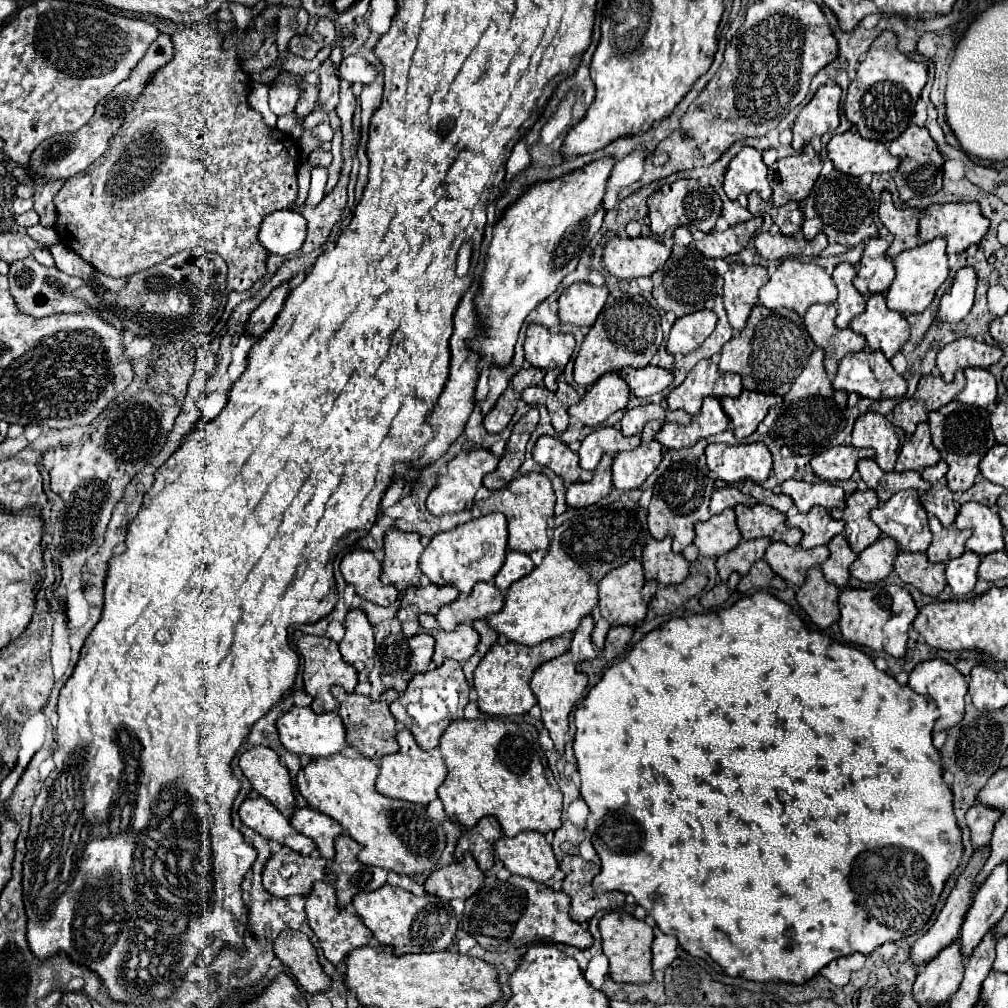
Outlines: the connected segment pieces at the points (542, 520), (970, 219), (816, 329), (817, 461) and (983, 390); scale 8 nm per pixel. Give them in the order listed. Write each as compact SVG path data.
M525 474L525 476L517 476L511 480L511 484L507 484L501 490L491 492L491 496L487 500L479 500L473 504L471 514L473 518L485 516L489 512L503 512L507 516L507 524L509 524L509 550L517 550L517 552L533 552L533 550L547 550L549 548L549 538L547 538L547 522L553 516L553 506L555 506L555 492L551 486L551 480L545 474Z
M931 204L919 220L919 236L923 242L933 238L947 240L947 254L961 254L971 244L979 244L989 230L989 220L981 214L979 204Z
M813 304L805 314L805 326L809 326L811 340L825 350L825 370L829 374L837 372L843 356L861 352L865 348L863 336L855 334L851 328L839 330L833 324L835 316L837 310L833 304Z
M833 446L823 450L811 460L813 472L827 482L843 482L853 476L857 470L857 460L874 458L875 451L872 448L857 450L853 446Z
M967 368L967 386L957 394L957 400L963 404L987 408L997 402L997 380L985 368Z

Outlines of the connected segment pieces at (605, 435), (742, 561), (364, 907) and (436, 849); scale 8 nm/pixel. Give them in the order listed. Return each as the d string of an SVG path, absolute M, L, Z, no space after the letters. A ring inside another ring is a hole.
M611 426L593 430L581 442L579 466L585 468L585 470L595 470L595 466L599 464L603 454L613 454L615 456L617 452L623 450L623 440L625 440L625 436L621 434L621 430L615 430Z
M757 538L757 540L743 540L737 548L733 548L731 552L727 552L723 558L717 560L717 570L723 582L727 582L731 572L739 572L741 576L749 572L749 568L763 558L765 550L769 548L771 540L767 538Z
M389 884L373 892L363 892L353 898L355 912L361 916L363 924L373 932L379 944L393 946L395 954L409 952L439 952L447 950L457 932L457 918L447 900L423 894L415 896L409 890L393 888Z
M333 754L329 758L311 760L303 766L297 774L297 788L311 808L337 820L343 830L363 846L357 856L363 864L381 866L409 876L429 872L435 868L445 848L441 824L427 814L425 806L381 796L375 790L377 774L379 768L369 758Z

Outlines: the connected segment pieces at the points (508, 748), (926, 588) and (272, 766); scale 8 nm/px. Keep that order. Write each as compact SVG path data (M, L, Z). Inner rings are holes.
M495 718L453 720L439 740L449 774L437 792L449 820L473 828L483 816L495 816L505 836L517 836L525 830L541 834L557 830L563 792L547 778L537 744L537 730L527 724Z
M899 552L895 560L895 572L907 584L913 584L917 590L929 596L937 596L947 586L945 582L945 564L933 564L921 552Z
M253 746L239 756L239 768L251 782L253 790L265 796L277 810L295 808L289 770L281 766L273 748Z

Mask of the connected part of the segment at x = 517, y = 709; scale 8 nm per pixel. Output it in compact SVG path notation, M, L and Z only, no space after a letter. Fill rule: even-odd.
M559 636L553 640L547 640L543 644L537 644L533 648L507 642L507 644L493 644L491 650L485 654L485 658L475 668L475 690L477 690L477 706L487 716L515 716L515 714L527 714L535 704L537 698L529 688L533 672L547 660L557 658L559 654L569 650L569 636Z

